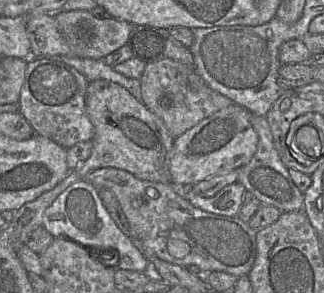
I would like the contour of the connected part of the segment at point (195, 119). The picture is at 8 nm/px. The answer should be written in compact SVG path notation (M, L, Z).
M167 58L147 63L139 79L143 104L162 119L174 138L181 136L203 119L233 104L230 99L210 89L207 85L193 90L188 83L192 72L194 72L193 67Z

